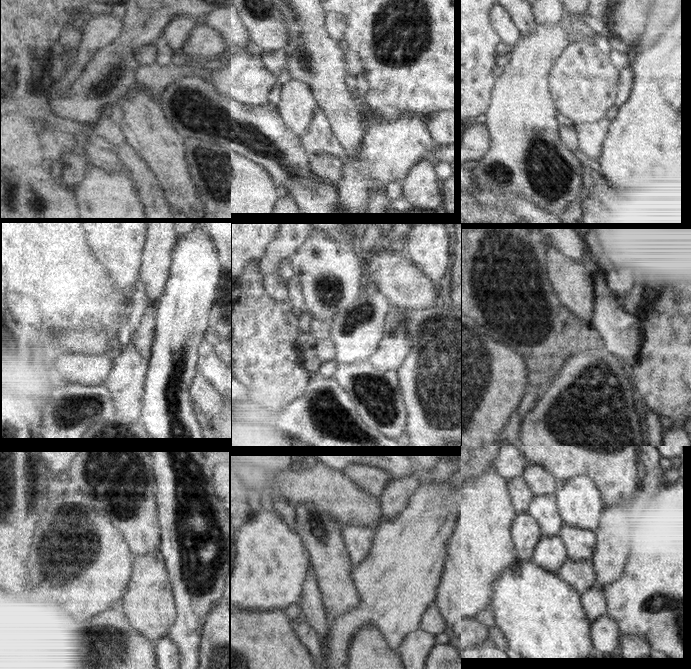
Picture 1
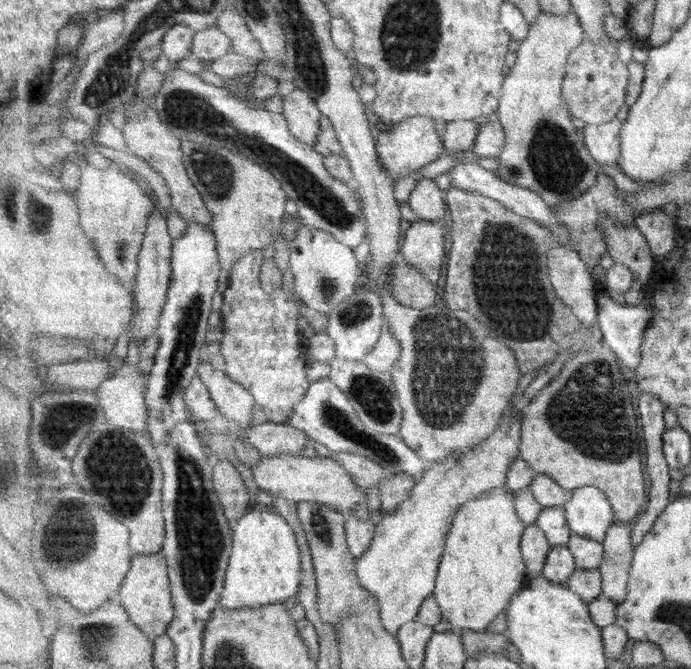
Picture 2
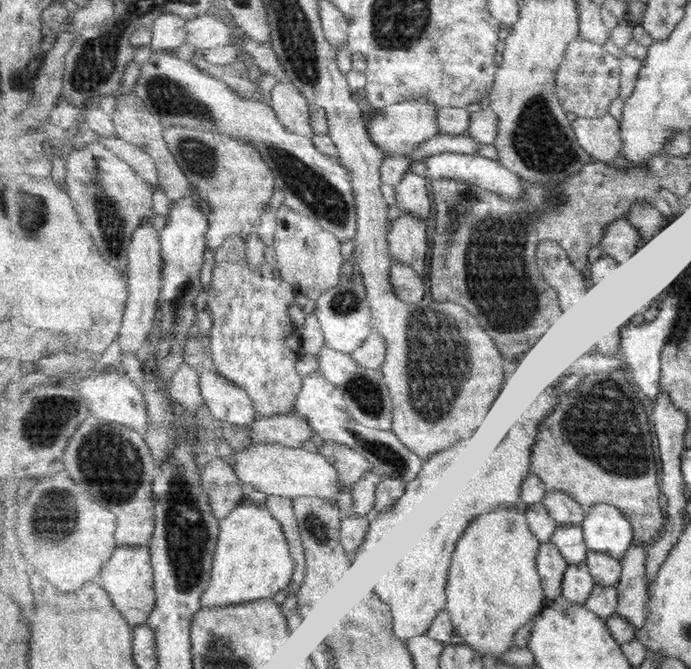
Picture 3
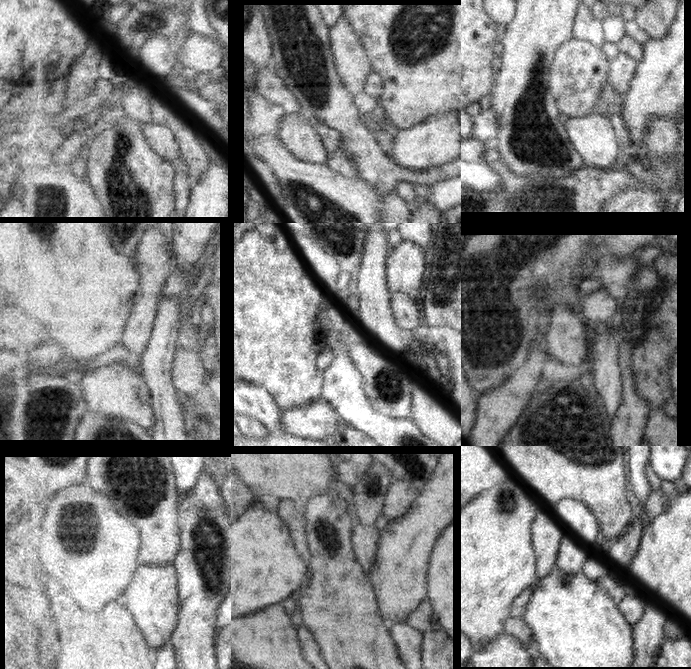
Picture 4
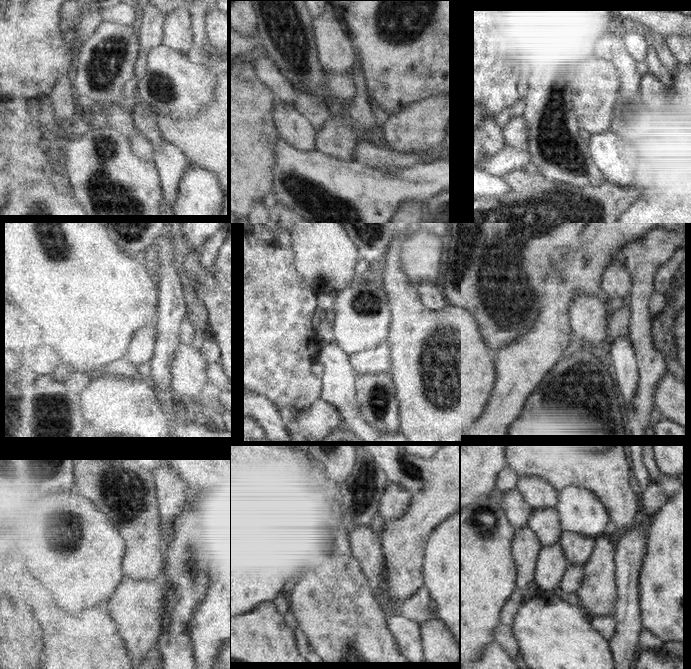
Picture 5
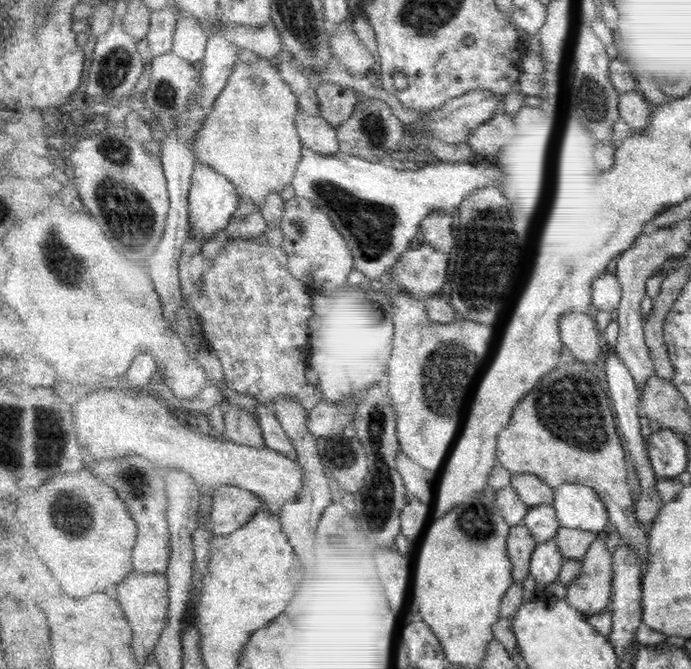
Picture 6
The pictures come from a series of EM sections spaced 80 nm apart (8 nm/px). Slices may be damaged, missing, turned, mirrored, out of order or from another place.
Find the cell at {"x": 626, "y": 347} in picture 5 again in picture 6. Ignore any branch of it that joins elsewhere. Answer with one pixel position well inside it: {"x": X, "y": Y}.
{"x": 626, "y": 396}

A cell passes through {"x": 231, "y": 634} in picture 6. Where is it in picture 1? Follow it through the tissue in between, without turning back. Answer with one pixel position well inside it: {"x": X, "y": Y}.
{"x": 272, "y": 564}

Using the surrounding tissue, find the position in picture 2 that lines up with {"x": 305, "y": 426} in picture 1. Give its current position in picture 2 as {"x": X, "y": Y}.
{"x": 304, "y": 426}

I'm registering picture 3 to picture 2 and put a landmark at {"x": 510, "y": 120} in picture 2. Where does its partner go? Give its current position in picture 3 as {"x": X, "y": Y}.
{"x": 500, "y": 110}

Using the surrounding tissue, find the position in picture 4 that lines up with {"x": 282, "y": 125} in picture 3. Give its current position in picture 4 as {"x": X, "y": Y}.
{"x": 292, "y": 152}

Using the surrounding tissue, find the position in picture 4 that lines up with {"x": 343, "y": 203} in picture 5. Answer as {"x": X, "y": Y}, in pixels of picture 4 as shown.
{"x": 357, "y": 218}

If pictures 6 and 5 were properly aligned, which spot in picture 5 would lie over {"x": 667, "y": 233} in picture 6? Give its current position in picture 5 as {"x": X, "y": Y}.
{"x": 678, "y": 227}

